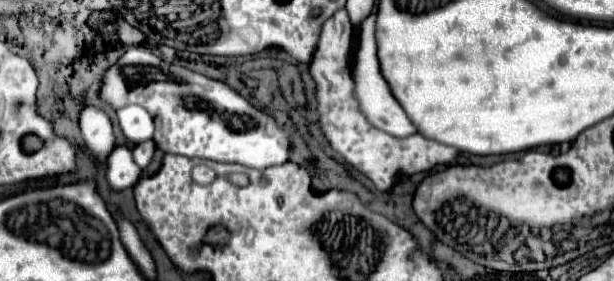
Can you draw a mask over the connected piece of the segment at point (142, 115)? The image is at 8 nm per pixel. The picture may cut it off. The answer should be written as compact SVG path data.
M141 106L119 108L117 118L119 118L119 126L121 126L125 138L131 140L133 144L141 144L141 142L153 138L151 114L147 110L143 110Z

